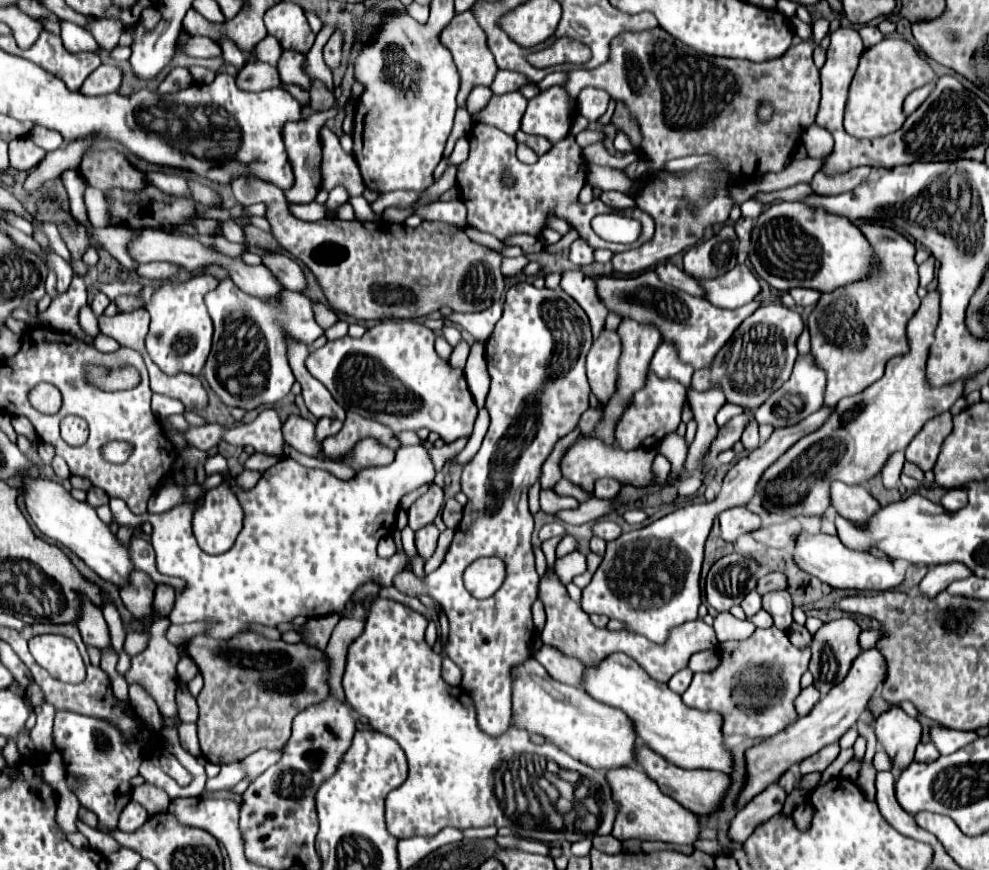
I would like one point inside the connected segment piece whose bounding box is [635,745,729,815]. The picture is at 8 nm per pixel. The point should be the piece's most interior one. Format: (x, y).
(699, 790)

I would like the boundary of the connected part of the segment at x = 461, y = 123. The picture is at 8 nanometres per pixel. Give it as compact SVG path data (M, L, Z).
M466 106L456 111L452 132L447 140L444 150L444 157L449 157L452 153L455 143L461 137L464 137L471 131L471 116L467 112Z

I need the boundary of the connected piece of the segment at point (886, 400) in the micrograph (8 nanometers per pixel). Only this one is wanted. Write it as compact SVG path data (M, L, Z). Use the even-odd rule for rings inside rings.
M929 291L907 325L911 351L889 359L885 375L877 383L859 395L841 399L821 429L799 439L799 443L795 443L763 473L757 491L769 513L785 513L789 517L823 515L829 507L831 475L843 483L867 483L881 471L891 453L907 449L911 439L929 419L951 409L951 405L963 395L965 381L959 379L957 383L941 387L929 387L925 383L925 365L937 321L939 291Z

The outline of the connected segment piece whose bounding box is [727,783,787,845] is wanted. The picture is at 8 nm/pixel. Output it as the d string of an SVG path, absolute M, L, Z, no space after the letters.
M777 783L769 785L763 793L753 797L743 809L737 811L737 815L729 823L727 837L731 845L743 845L759 823L767 821L769 817L773 817L783 809L785 799L787 793Z

